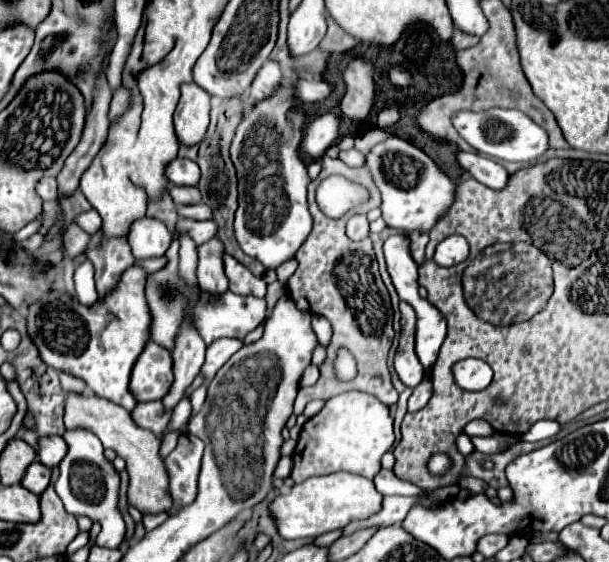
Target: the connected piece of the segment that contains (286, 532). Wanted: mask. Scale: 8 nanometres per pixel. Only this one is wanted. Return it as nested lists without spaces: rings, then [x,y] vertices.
[[[336,472],[328,476],[312,476],[300,484],[294,484],[290,492],[278,494],[270,504],[270,516],[284,540],[318,538],[324,532],[344,528],[354,520],[364,520],[380,510],[382,496],[372,486],[372,480],[350,472]]]

